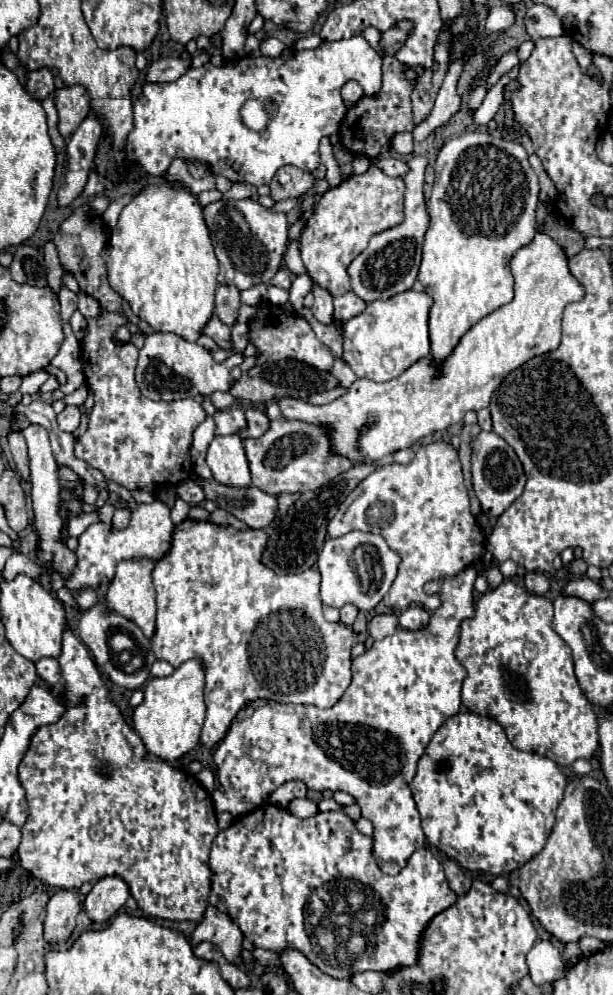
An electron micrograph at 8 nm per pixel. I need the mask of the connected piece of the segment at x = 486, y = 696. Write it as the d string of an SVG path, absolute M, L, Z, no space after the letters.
M505 580L499 588L485 592L477 600L475 618L461 624L461 642L455 650L457 660L467 668L467 680L463 682L463 704L467 710L479 716L499 722L513 748L525 752L547 754L559 766L571 766L575 760L591 760L597 742L597 716L593 704L581 690L571 660L571 648L551 628L553 602L545 596L529 594L515 580Z

